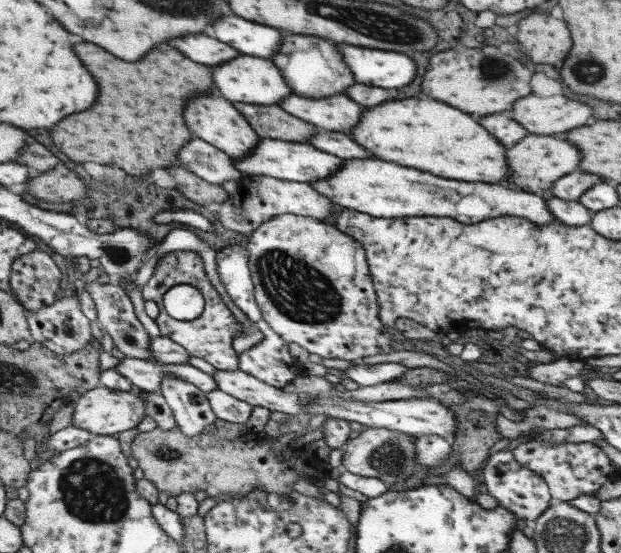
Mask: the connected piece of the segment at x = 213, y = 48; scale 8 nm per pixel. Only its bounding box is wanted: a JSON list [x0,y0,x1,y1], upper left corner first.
[169,34,239,66]

